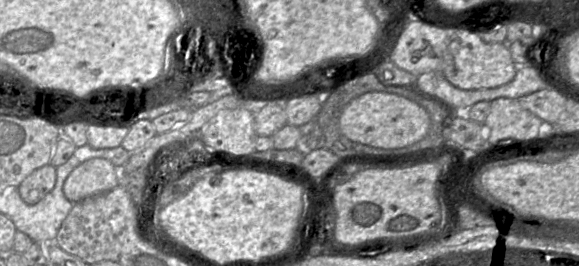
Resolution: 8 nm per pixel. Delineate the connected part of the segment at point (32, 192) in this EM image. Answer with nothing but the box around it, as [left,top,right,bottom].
[18,164,56,205]

